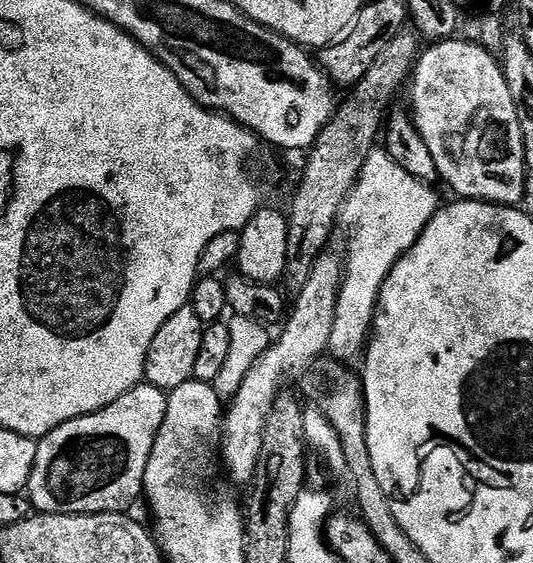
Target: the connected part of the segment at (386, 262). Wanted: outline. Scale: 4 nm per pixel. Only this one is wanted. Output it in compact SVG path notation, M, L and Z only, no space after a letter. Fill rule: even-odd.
M372 148L370 155L367 156L359 181L350 197L347 198L347 204L344 205L341 214L342 224L345 223L351 228L351 274L346 274L345 282L342 284L337 323L329 346L330 352L335 352L332 354L338 360L344 363L354 362L354 357L368 344L377 312L379 291L384 281L391 273L396 261L414 245L417 238L422 235L423 228L431 222L431 216L436 209L440 208L441 201L435 198L435 193L431 189L433 188L428 182L419 181L398 166L387 154L385 148Z

